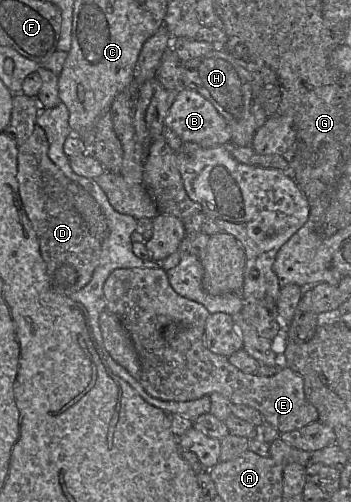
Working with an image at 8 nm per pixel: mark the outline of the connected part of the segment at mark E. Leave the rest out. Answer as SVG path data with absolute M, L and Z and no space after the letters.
M163 268L115 269L106 279L103 293L105 310L120 319L131 338L140 362L138 381L152 397L186 402L219 393L233 404L256 409L264 423L281 433L319 421L316 408L305 396L303 378L289 367L280 367L273 376L247 374L233 366L227 357L211 352L204 344L209 311L177 294Z

